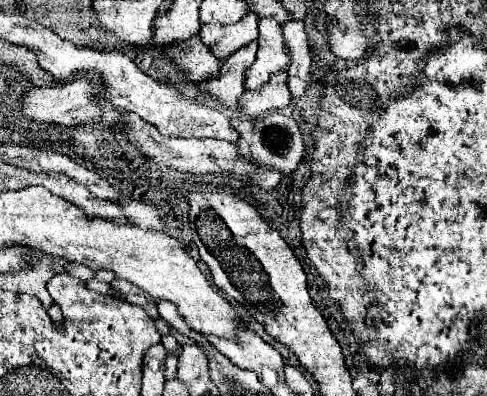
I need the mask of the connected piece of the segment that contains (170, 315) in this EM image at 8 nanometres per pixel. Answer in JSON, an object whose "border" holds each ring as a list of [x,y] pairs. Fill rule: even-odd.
{"border":[[[157,300],[157,310],[159,310],[159,314],[161,314],[161,318],[163,320],[167,320],[175,330],[179,330],[181,334],[185,334],[185,336],[189,336],[189,338],[193,338],[195,342],[199,342],[201,346],[209,346],[209,348],[213,348],[211,344],[209,344],[209,340],[205,340],[205,336],[201,336],[199,332],[195,332],[195,330],[191,330],[189,326],[187,326],[187,322],[185,322],[185,318],[177,312],[177,308],[171,304],[171,302],[165,302],[165,300]]]}

